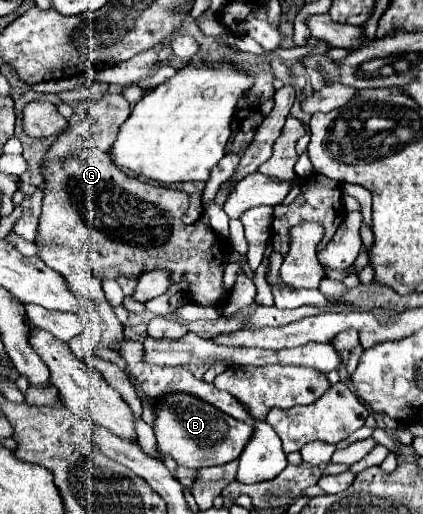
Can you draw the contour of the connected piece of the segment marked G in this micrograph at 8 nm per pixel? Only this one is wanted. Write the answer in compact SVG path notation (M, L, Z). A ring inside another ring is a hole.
M87 148L83 150L79 156L75 158L53 158L53 160L47 160L45 162L45 176L43 176L43 184L41 184L41 190L45 190L43 194L43 212L41 212L41 218L39 218L39 234L37 234L37 242L41 246L67 246L71 248L75 254L83 254L83 256L89 256L91 252L95 252L95 268L93 268L93 274L95 278L99 280L115 280L119 276L125 276L125 278L141 278L141 274L149 272L149 270L157 270L157 268L165 268L169 270L169 276L171 276L171 286L177 286L181 282L187 282L183 292L185 296L189 298L191 304L195 306L225 306L227 300L229 300L229 290L223 286L223 270L225 266L229 264L229 252L231 252L231 246L229 242L221 242L221 238L215 234L213 228L209 226L185 226L181 222L181 218L185 216L185 210L189 208L189 196L181 190L171 190L171 188L163 188L163 186L151 186L151 184L145 184L141 182L139 178L131 178L127 174L123 174L111 160L111 156L107 152L101 152L101 150L93 150L93 148Z

